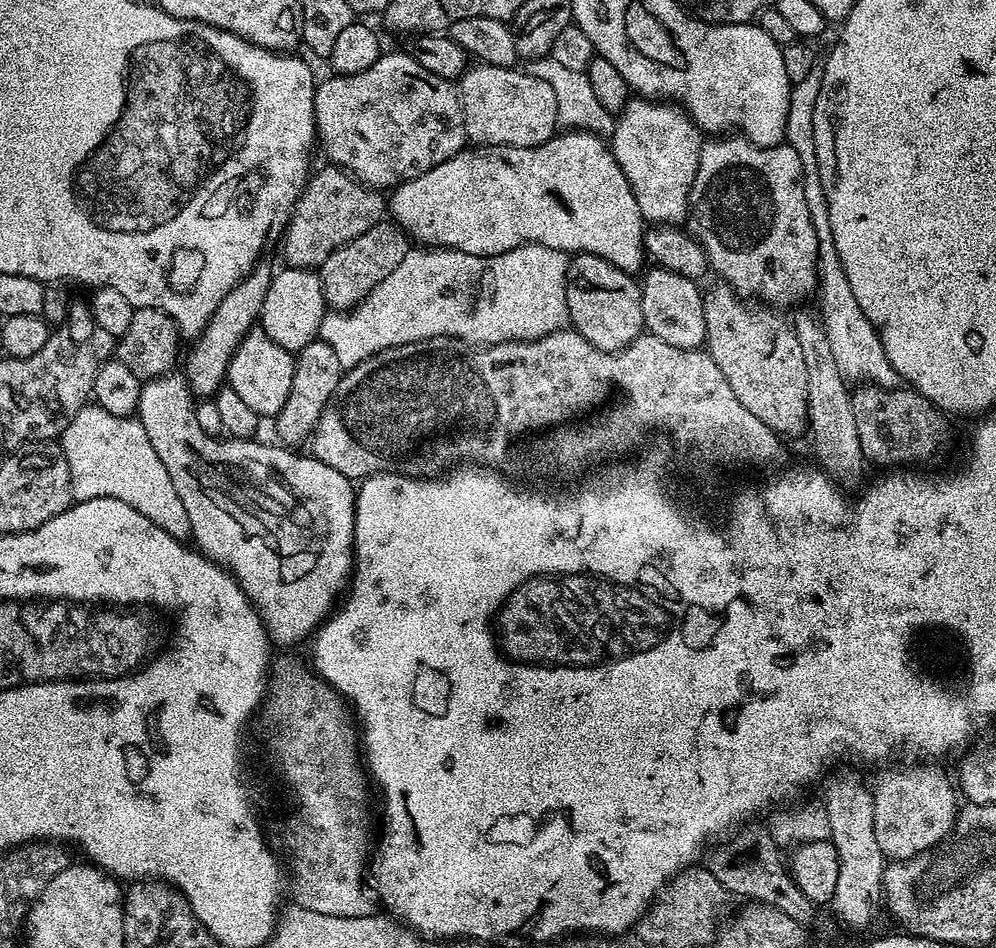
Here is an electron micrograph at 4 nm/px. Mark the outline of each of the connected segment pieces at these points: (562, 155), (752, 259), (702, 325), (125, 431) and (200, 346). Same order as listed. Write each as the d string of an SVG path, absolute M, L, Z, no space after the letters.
M564 130L533 148L490 146L489 144L466 146L461 152L454 154L454 158L446 158L446 162L438 162L438 166L426 170L426 174L422 174L413 180L405 180L391 189L390 216L395 223L399 224L408 233L409 237L417 245L455 250L462 254L493 256L494 254L506 254L506 250L514 250L523 244L541 244L542 246L550 246L554 250L569 254L589 252L598 258L606 258L606 262L618 266L623 272L633 274L639 273L646 264L644 254L646 221L644 215L638 210L638 202L634 198L630 182L626 178L626 174L622 174L622 166L618 166L609 141L603 135L597 135L594 132Z
M739 134L705 139L698 174L694 174L694 186L688 195L686 228L707 254L709 269L745 298L781 306L804 300L817 291L819 242L803 194L802 160L787 142L760 148Z
M655 266L649 267L643 276L640 301L647 335L662 338L662 342L670 342L670 346L678 346L682 350L701 347L706 341L706 318L701 285L690 278L682 278L682 274L674 274L670 270Z
M89 402L70 418L70 426L66 426L58 443L70 466L73 501L118 498L126 502L126 506L134 506L138 514L150 518L154 526L162 526L162 530L176 540L187 541L191 537L186 506L182 506L182 498L178 498L178 490L174 490L174 482L170 482L162 458L154 454L154 446L150 446L150 437L138 418L110 414L110 410Z
M257 263L243 280L232 287L230 294L226 294L226 298L218 302L218 310L214 310L204 331L195 337L193 344L196 345L189 350L188 361L185 362L184 369L182 369L193 397L212 398L221 388L225 387L230 358L234 358L234 350L238 350L244 335L252 331L254 325L259 321L262 302L266 302L266 290L270 290L274 268L264 263Z

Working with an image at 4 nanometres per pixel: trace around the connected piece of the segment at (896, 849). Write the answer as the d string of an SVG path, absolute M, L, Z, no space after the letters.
M924 762L928 764L920 764L917 768L896 768L893 772L888 772L881 778L877 784L874 784L874 791L872 793L872 801L874 802L874 834L878 838L878 846L882 846L885 857L889 861L893 860L909 860L912 856L919 855L920 852L930 852L941 840L947 838L948 833L951 832L953 826L956 824L958 815L958 803L956 804L956 796L958 800L958 788L955 783L948 781L948 776L940 768L935 768L935 763Z

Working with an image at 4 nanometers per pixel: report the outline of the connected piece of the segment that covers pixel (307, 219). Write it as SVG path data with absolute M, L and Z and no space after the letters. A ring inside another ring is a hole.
M327 166L311 173L308 183L304 185L304 191L296 200L292 208L292 216L283 229L284 235L284 261L289 268L311 268L319 269L321 264L338 250L338 246L346 246L358 234L366 234L370 226L381 223L386 216L386 196L383 191L369 188L367 184L360 183L355 176L348 175L343 168Z

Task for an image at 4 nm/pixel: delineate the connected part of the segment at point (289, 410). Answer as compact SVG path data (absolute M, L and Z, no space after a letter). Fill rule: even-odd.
M319 338L295 353L295 358L294 382L290 382L290 394L286 398L286 406L282 406L280 413L274 417L277 436L275 439L284 446L307 445L311 441L312 433L316 431L320 421L320 415L327 410L330 398L342 375L333 347L326 346L326 342Z

